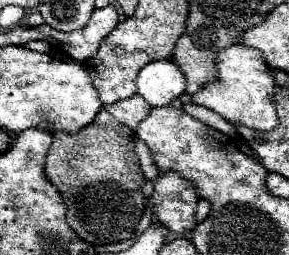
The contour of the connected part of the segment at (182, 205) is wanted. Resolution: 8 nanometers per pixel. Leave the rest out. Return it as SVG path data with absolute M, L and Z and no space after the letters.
M175 172L159 174L151 198L155 214L165 228L177 234L195 228L195 208L199 196L185 178Z

